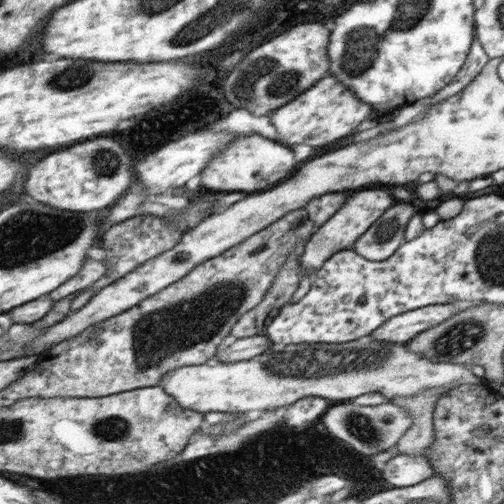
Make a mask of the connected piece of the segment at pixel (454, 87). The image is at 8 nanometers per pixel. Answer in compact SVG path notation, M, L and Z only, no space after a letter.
M471 40L469 50L467 51L467 58L465 58L465 64L461 65L461 70L455 73L455 76L449 81L443 88L439 89L431 96L431 102L425 111L419 112L412 120L421 119L427 110L430 109L432 104L439 104L441 100L453 96L463 89L469 81L484 67L484 64L488 61L485 51L481 48L479 41Z

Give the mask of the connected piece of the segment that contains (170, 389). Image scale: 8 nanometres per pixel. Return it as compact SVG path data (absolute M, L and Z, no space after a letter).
M371 335L363 336L361 338L349 341L348 343L301 343L286 345L284 347L279 347L279 349L271 348L267 349L264 353L259 354L250 358L249 360L241 360L237 362L221 363L221 362L207 362L198 365L183 366L173 369L173 371L167 371L164 378L161 378L158 383L161 388L164 389L169 396L172 396L182 407L195 412L239 412L245 413L248 410L260 410L268 411L275 409L277 407L287 407L291 403L297 402L297 399L305 398L305 396L317 396L329 400L329 402L339 402L345 401L351 398L357 398L359 395L364 395L365 393L378 392L385 396L386 399L391 399L394 397L407 398L407 396L415 396L419 394L420 391L427 391L429 388L441 388L449 387L449 384L458 387L462 386L478 386L481 378L476 377L471 373L467 364L457 364L457 363L440 363L437 361L430 361L428 357L421 355L420 353L414 353L412 350L407 348L404 343L393 343L393 342L383 342L377 341L375 339L371 340Z

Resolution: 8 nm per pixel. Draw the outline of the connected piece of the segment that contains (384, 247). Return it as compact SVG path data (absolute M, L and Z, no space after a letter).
M411 202L389 207L353 244L353 251L367 260L380 261L395 254L403 243L403 230L415 214Z

